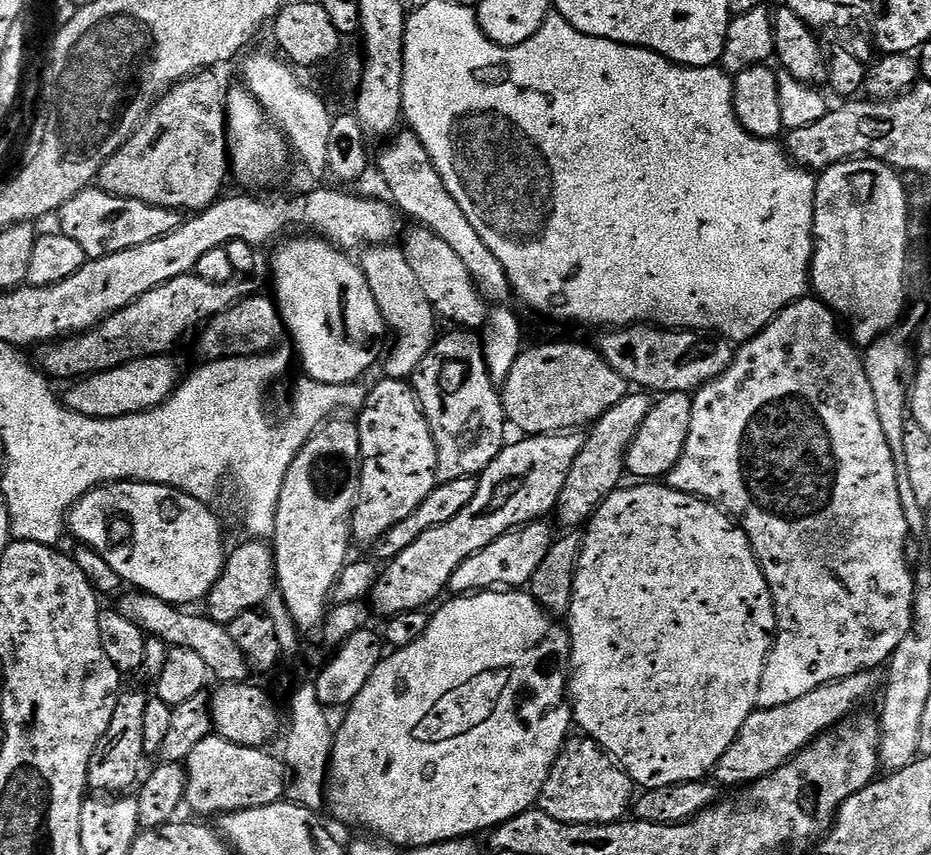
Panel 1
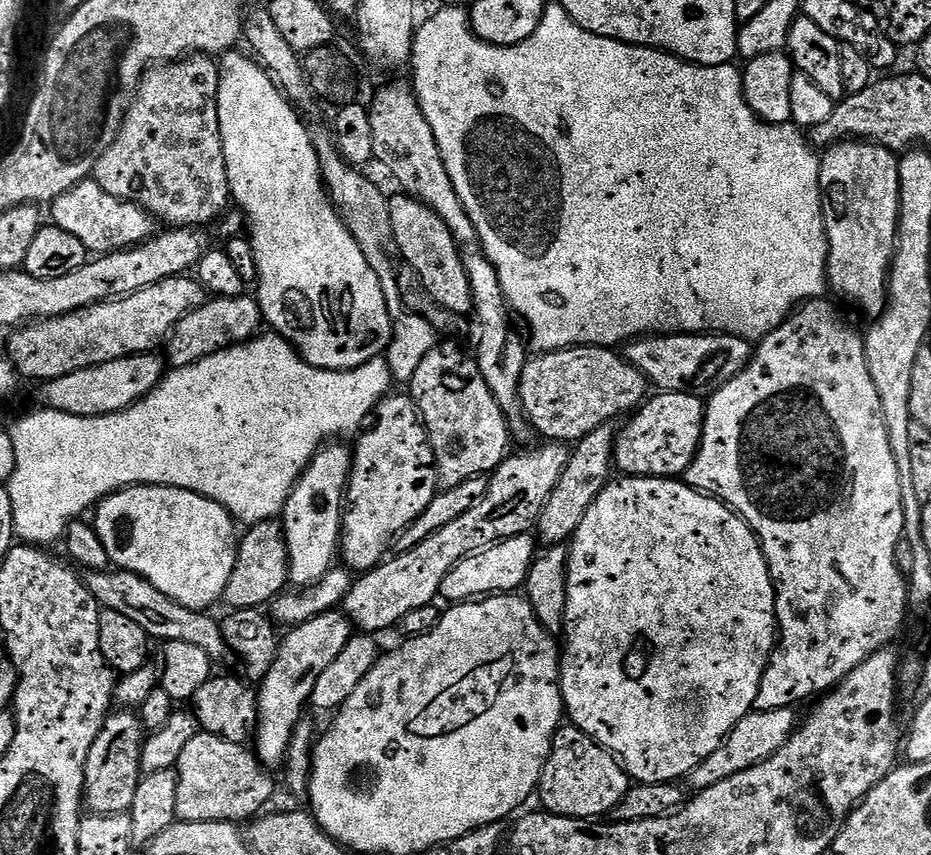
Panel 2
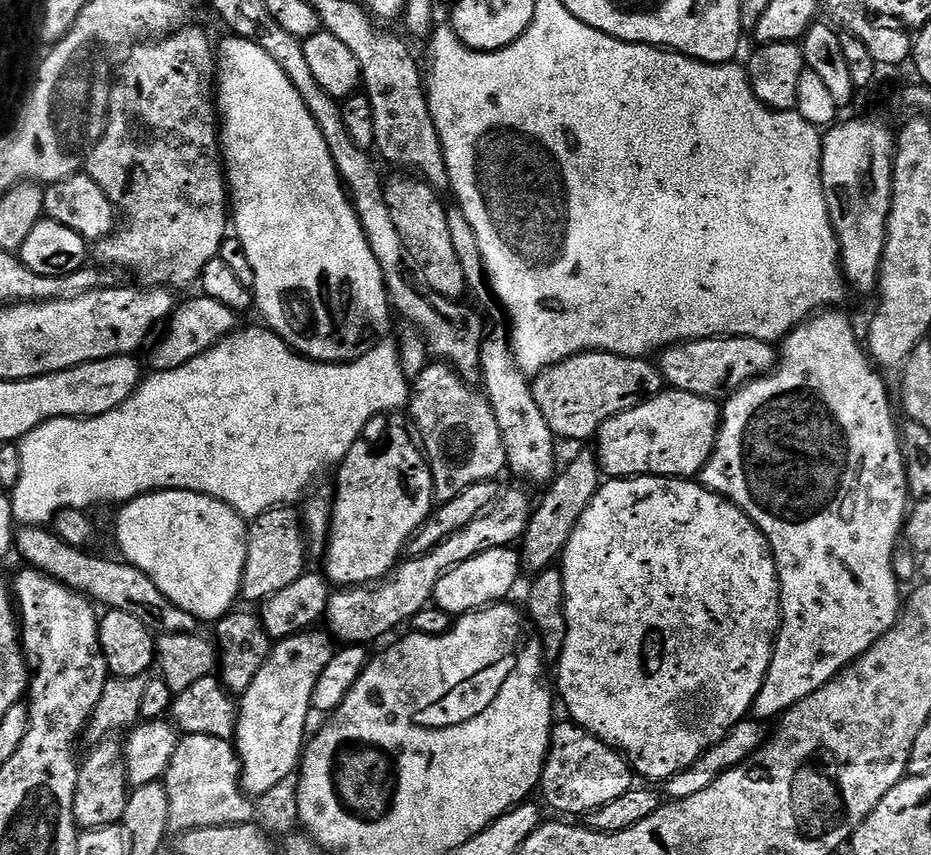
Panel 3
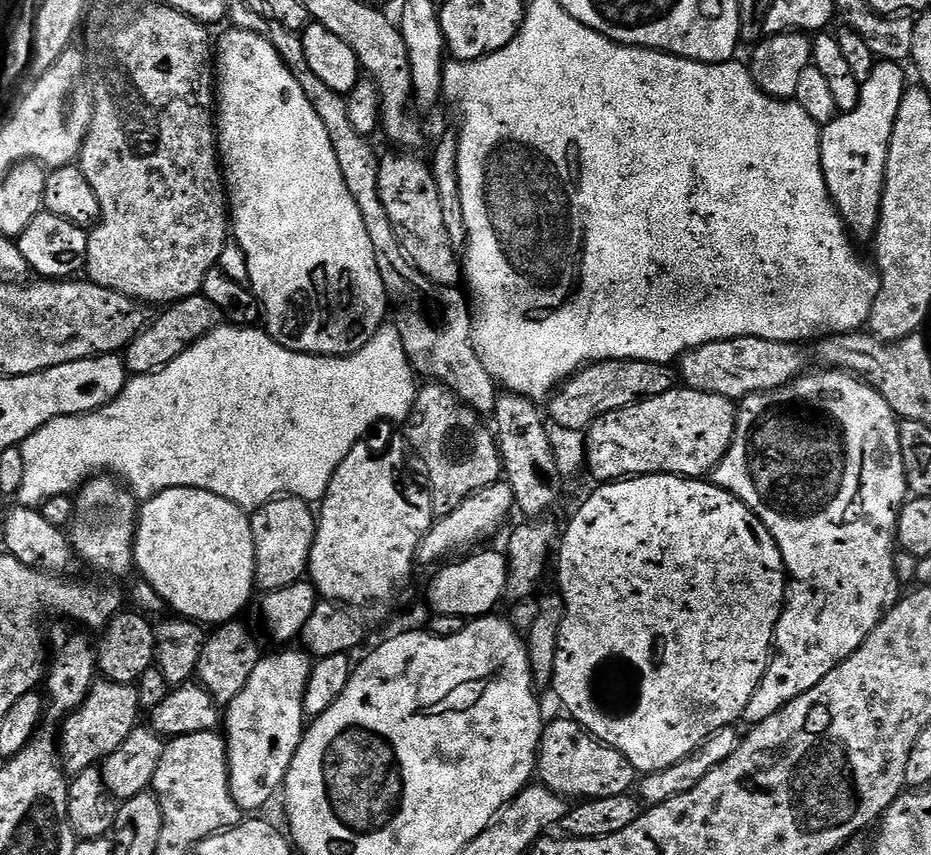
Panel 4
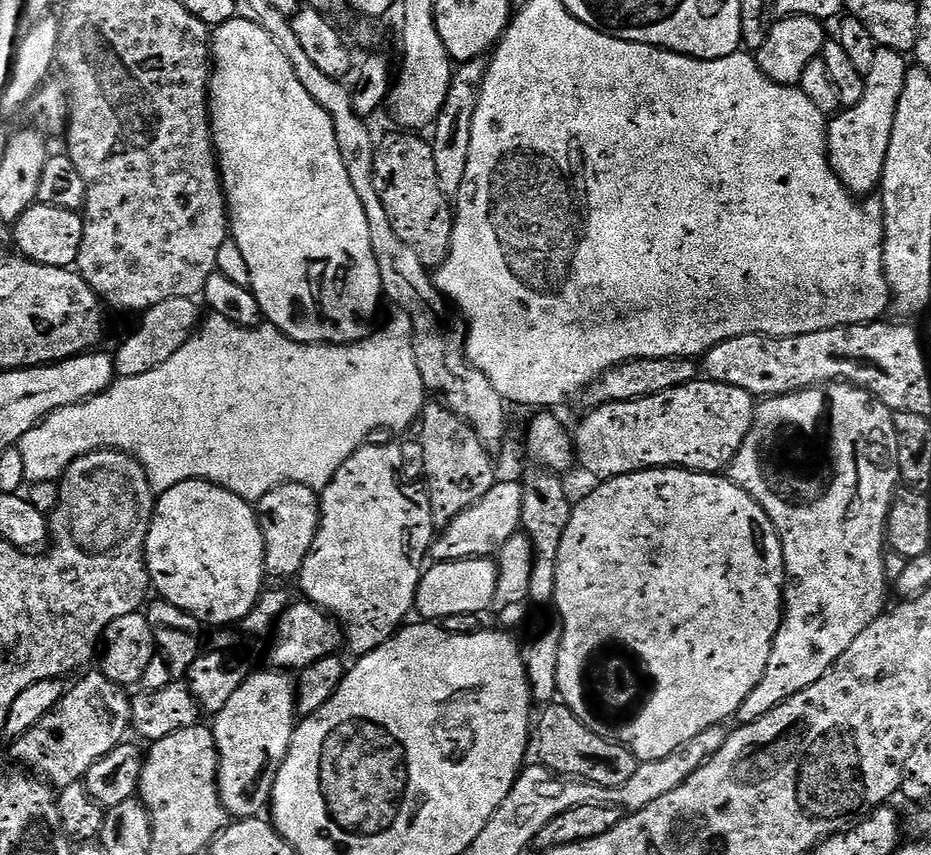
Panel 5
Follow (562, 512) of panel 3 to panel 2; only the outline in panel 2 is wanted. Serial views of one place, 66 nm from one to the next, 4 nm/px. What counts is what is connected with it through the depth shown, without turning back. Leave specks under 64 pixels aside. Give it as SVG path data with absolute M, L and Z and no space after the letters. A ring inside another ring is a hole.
M611 423L603 424L598 426L598 430L590 430L590 434L575 441L574 447L568 453L566 466L558 478L558 486L554 486L534 525L535 535L541 545L551 546L571 541L582 518L586 518L586 510L590 510L594 498L598 498L598 494L602 494L604 487L613 479L618 432L612 427Z

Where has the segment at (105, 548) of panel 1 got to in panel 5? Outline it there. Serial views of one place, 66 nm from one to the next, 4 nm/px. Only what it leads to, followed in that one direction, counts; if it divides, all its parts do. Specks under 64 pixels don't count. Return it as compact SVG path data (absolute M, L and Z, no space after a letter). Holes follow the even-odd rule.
M187 480L159 493L144 543L144 562L151 587L155 591L157 588L163 599L198 618L204 626L239 625L251 613L251 608L266 588L264 539L255 507L238 498L238 494L205 480Z

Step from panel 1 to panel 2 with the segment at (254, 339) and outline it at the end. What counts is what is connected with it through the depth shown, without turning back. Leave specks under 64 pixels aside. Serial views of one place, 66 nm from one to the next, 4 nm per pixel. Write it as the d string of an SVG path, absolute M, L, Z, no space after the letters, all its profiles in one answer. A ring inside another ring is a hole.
M255 295L205 299L202 306L183 316L172 329L166 341L167 363L172 368L185 368L232 344L245 344L261 331L260 324L262 328L260 302Z

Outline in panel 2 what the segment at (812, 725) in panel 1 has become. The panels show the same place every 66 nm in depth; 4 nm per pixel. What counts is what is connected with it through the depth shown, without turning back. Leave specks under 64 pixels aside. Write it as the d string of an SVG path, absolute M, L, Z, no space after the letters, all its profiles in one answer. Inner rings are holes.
M795 707L779 708L773 712L748 713L738 722L738 726L724 739L722 746L710 754L696 767L686 778L686 784L693 793L706 790L710 786L718 786L718 782L726 782L726 778L734 778L734 774L742 774L742 770L750 770L750 766L758 766L764 760L768 760L791 738L798 727Z

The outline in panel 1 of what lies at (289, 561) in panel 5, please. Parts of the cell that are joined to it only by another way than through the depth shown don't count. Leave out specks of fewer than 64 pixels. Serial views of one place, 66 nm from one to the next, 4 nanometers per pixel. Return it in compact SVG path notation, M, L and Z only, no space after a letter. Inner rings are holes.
M260 538L245 539L245 544L240 544L236 549L227 553L224 569L214 582L212 589L206 597L207 615L214 622L227 626L238 618L238 614L250 612L264 606L264 603L273 599L277 591L276 583L276 553L271 543ZM264 543L264 544L263 544Z

